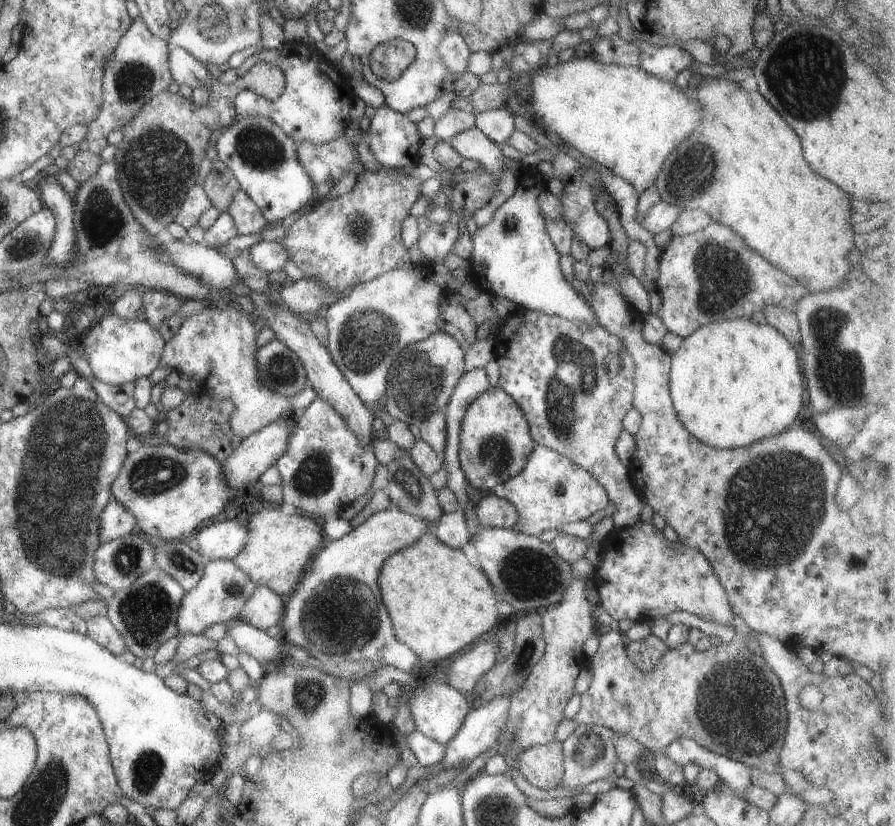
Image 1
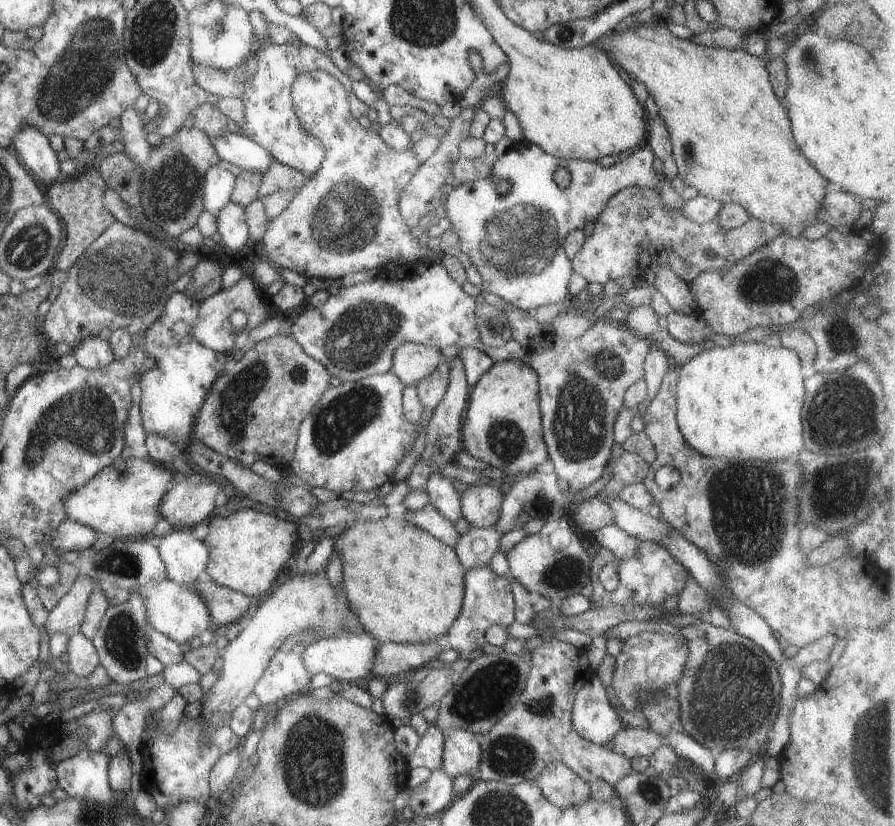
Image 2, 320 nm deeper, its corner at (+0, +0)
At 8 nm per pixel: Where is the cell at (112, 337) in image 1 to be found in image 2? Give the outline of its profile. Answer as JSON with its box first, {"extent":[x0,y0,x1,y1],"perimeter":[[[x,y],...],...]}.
{"extent":[70,336,114,370],"perimeter":[[[98,336],[81,341],[70,353],[79,366],[91,370],[101,368],[114,360],[109,343]]]}

